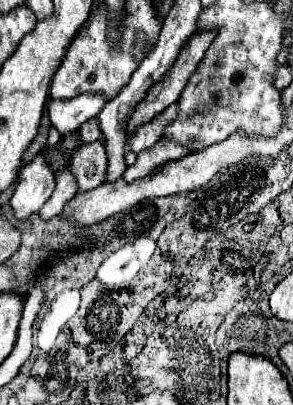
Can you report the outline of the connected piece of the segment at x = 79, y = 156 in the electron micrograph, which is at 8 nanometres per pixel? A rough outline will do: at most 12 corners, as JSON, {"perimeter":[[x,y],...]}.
{"perimeter":[[81,145],[69,167],[79,191],[105,181],[105,146]]}

